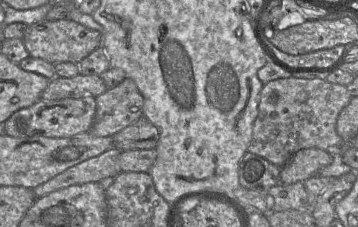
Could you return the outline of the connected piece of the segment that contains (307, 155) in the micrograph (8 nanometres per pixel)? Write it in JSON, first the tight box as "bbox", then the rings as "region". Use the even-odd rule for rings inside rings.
{"bbox":[280,149,333,184],"region":[[[301,149],[280,168],[280,181],[293,184],[317,176],[332,160],[333,156],[322,149]]]}

